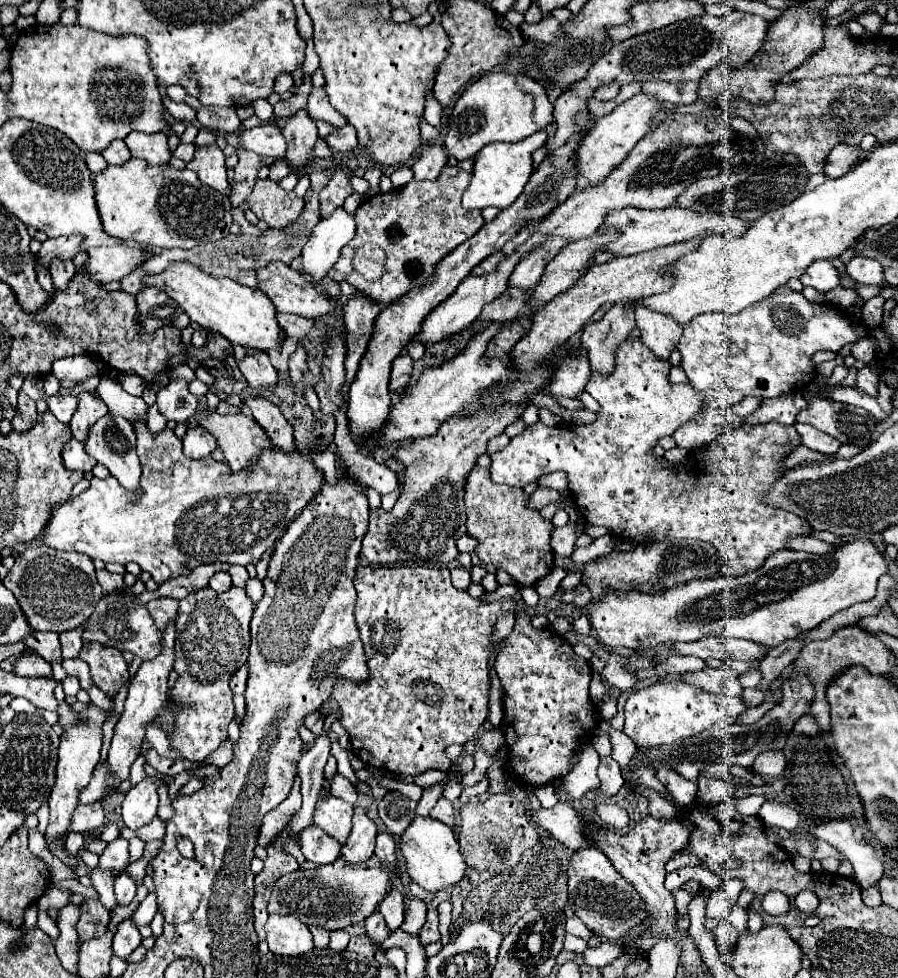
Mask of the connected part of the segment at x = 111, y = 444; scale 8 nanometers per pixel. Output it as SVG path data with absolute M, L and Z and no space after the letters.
M106 415L102 417L90 431L90 437L84 441L86 453L90 457L94 457L98 463L102 463L116 479L118 483L132 493L134 497L140 497L140 461L136 455L136 435L134 435L134 427L128 419L124 417L114 417L114 415Z

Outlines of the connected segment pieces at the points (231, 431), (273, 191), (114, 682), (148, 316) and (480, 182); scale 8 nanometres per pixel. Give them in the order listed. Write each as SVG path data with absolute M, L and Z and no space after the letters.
M202 411L196 421L214 433L218 447L222 447L224 457L234 473L248 469L248 465L266 449L272 449L268 433L246 413L238 415L218 415Z
M256 179L254 191L248 197L250 209L258 219L266 221L274 229L284 229L292 225L304 209L304 201L293 191L282 189L270 179Z
M96 641L86 643L78 657L86 659L94 683L112 699L132 679L122 653L114 647L104 647Z
M158 287L142 289L142 293L136 295L136 301L138 301L140 321L146 333L152 333L158 327L174 323L182 313L180 305L174 303L174 299L170 299L170 295Z
M538 131L518 143L490 143L480 149L474 157L472 181L462 195L462 206L465 209L483 210L489 206L506 209L512 205L532 175L532 153L540 149L546 139L546 131Z

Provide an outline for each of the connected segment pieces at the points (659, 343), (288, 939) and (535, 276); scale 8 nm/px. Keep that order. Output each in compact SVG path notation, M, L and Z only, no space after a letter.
M636 309L636 327L640 329L640 339L648 345L656 357L668 359L670 353L678 347L678 339L682 337L682 327L666 313L654 313L654 309Z
M270 915L266 923L266 941L274 955L298 957L314 949L314 939L308 927L292 915Z
M554 237L554 239L546 239L544 245L538 245L538 249L532 249L530 251L530 257L524 257L514 273L510 275L510 285L512 287L518 287L518 289L530 289L538 283L538 279L542 277L544 273L544 267L550 259L554 259L562 245L568 245L570 241L566 241L566 237Z

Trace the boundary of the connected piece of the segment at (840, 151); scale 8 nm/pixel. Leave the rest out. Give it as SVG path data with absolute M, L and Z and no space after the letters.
M842 143L842 145L836 145L830 155L826 157L826 167L824 167L824 173L834 179L834 177L842 177L846 175L854 165L860 163L860 157L862 157L862 147L860 145L848 145L848 143Z

